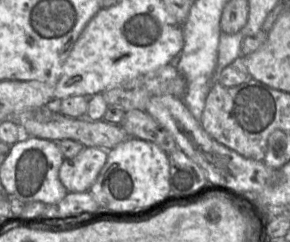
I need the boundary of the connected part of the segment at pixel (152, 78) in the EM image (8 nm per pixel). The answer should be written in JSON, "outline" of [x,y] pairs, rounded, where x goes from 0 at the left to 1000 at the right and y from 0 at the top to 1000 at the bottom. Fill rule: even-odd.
{"outline":[[[586,260],[483,310],[390,368],[355,380],[372,438],[407,438],[431,463],[500,459],[521,405],[590,393],[628,409],[645,347],[631,310]]]}

